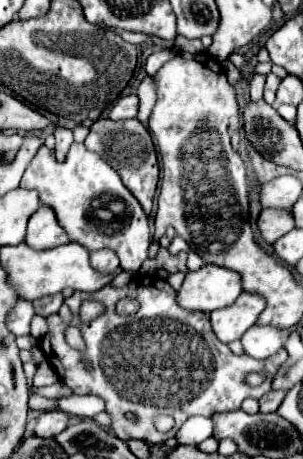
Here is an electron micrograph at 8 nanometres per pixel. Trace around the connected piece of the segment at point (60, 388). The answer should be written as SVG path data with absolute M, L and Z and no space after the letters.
M56 382L52 386L44 386L44 388L38 388L36 394L40 396L46 396L46 398L60 398L60 396L70 396L72 390L68 386L64 386L62 382Z

